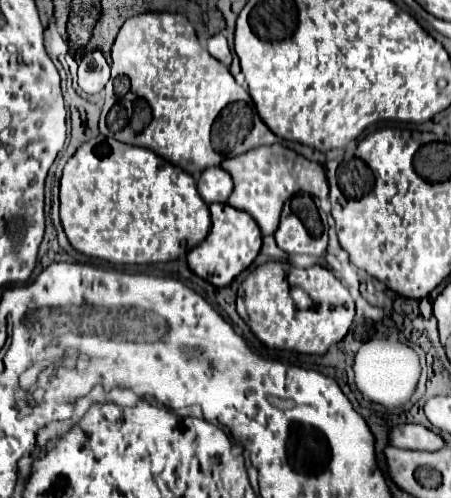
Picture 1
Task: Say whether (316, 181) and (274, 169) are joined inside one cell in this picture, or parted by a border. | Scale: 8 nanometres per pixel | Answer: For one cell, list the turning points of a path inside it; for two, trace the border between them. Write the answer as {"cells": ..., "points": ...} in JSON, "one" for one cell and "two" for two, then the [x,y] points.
{"cells":"one","points":[[297,172]]}

